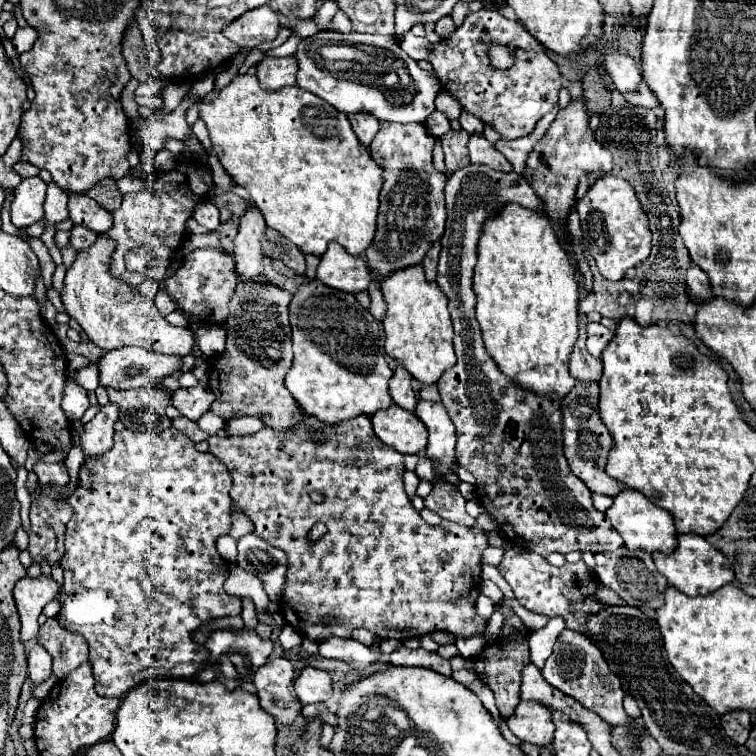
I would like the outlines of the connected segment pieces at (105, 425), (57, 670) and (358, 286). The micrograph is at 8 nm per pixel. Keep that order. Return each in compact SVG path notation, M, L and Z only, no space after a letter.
M107 404L103 406L97 416L87 422L81 430L81 448L85 458L97 458L101 454L105 454L107 450L111 450L113 444L113 424L117 422L119 416L119 408L115 408L115 404Z
M47 618L39 628L37 642L53 656L53 674L59 680L87 660L87 642L83 636L63 628L57 618Z
M331 242L321 256L317 278L335 290L357 294L369 288L371 272L363 256L351 256L341 248L341 244Z

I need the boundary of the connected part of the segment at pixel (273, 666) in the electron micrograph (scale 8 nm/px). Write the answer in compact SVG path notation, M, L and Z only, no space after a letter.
M273 658L267 664L263 664L253 678L257 696L261 700L261 708L283 726L291 726L297 720L297 716L301 716L303 708L297 696L289 690L293 676L295 670L291 660Z

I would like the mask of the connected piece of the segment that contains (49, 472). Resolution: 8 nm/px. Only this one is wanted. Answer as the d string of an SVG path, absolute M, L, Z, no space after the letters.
M37 462L33 466L33 472L39 476L41 484L59 484L65 486L69 482L69 474L63 462L55 462L55 464L47 464L47 462Z

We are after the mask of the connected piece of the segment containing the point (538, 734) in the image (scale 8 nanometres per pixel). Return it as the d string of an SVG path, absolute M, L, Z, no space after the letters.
M519 702L515 714L507 718L507 726L521 742L535 746L551 744L555 732L551 712L539 702Z

